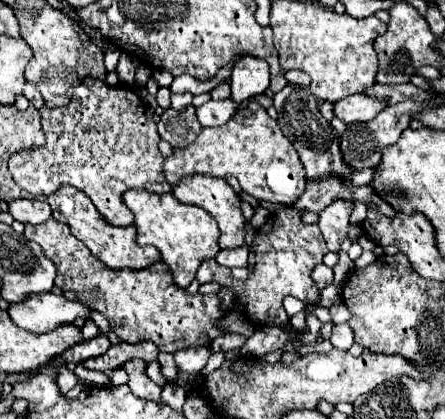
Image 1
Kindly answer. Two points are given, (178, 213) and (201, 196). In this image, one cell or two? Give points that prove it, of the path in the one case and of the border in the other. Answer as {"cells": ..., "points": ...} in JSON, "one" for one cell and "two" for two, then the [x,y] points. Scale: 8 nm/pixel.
{"cells":"two","points":[[172,191],[179,202],[200,206],[205,212],[213,216],[220,230],[220,237],[218,237],[220,249]]}

